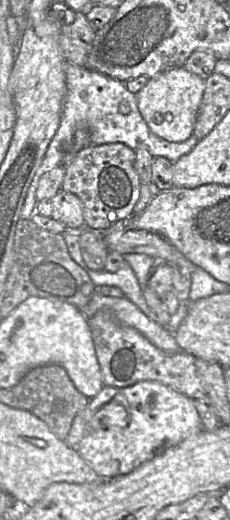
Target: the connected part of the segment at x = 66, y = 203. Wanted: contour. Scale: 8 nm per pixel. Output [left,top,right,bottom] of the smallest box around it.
[51,190,85,231]

